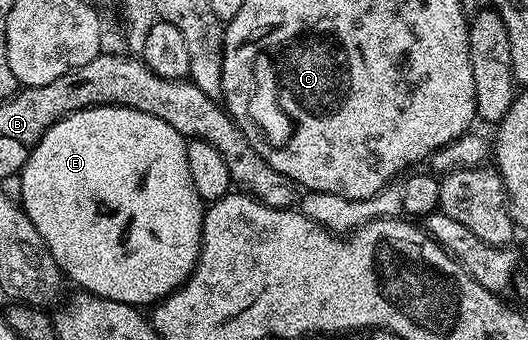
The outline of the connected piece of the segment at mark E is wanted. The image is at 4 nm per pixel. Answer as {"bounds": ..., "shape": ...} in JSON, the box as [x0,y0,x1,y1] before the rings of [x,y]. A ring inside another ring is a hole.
{"bounds":[19,107,207,309],"shape":[[[88,107],[82,111],[76,111],[63,117],[55,125],[51,125],[47,133],[43,133],[43,137],[29,154],[25,166],[21,168],[19,178],[21,208],[27,213],[31,225],[39,229],[39,237],[43,237],[51,257],[55,257],[55,261],[60,265],[62,276],[68,282],[70,279],[71,282],[78,283],[76,286],[80,290],[111,301],[123,301],[141,309],[144,308],[144,303],[156,304],[178,287],[182,287],[188,281],[189,274],[197,268],[207,203],[199,197],[191,181],[191,169],[187,165],[187,140],[184,135],[171,129],[167,121],[159,121],[159,117],[151,117],[151,113],[143,113],[139,109],[130,107]]]}

